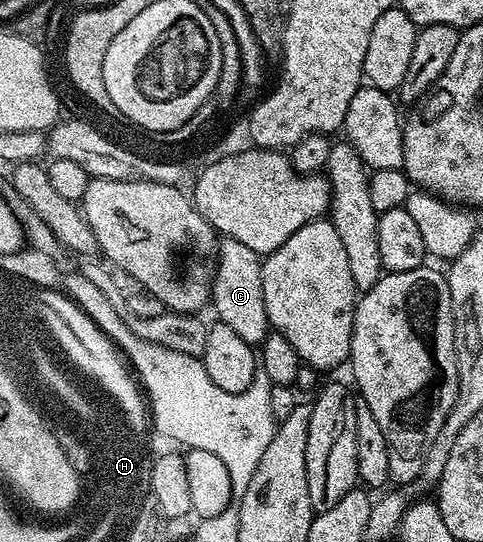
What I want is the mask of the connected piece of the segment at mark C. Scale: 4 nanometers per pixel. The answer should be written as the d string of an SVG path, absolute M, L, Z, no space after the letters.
M222 238L215 256L211 288L211 307L217 310L216 318L231 329L235 329L235 333L239 333L243 341L254 345L260 345L271 330L263 305L262 262L262 256L247 249L247 245L234 239Z

